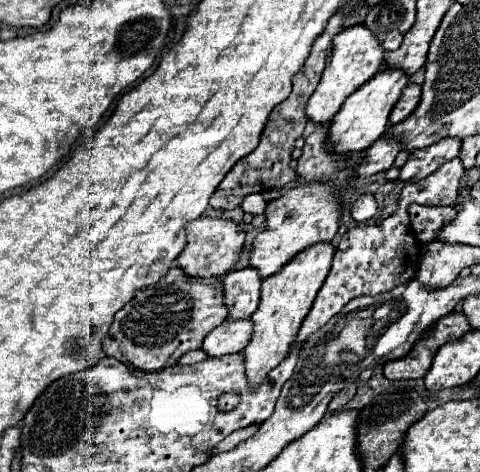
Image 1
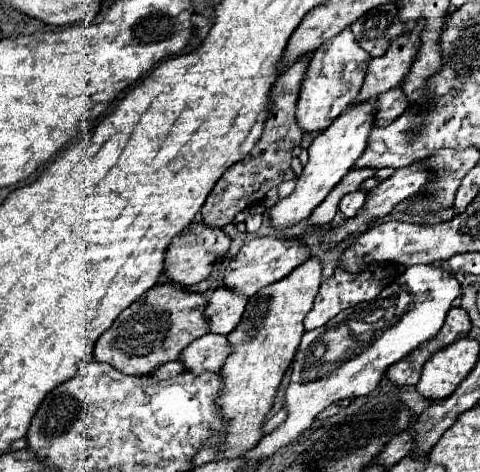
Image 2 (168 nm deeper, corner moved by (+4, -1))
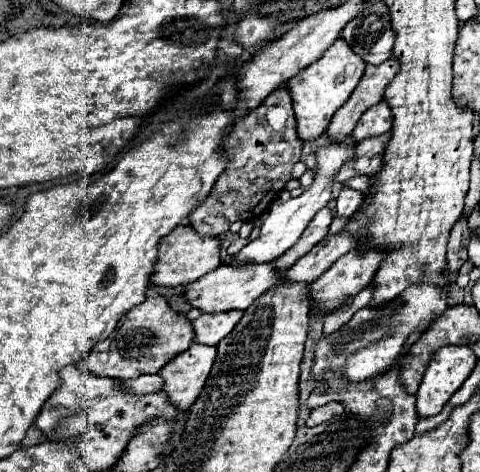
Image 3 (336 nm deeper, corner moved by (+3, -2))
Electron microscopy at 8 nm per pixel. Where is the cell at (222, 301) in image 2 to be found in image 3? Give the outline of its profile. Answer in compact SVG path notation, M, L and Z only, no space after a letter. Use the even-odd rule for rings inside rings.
M243 310L201 314L201 316L193 322L195 342L217 346L219 340L223 340L223 338L233 330L233 326L241 320L241 316L243 316Z

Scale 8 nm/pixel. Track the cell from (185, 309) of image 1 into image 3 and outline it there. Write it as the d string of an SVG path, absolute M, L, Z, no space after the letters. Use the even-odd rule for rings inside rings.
M149 296L143 304L131 308L119 320L113 336L97 342L91 348L91 352L79 362L79 368L97 376L131 380L141 374L159 372L169 360L185 352L193 344L193 340L195 336L191 320L185 314L173 310L165 296Z

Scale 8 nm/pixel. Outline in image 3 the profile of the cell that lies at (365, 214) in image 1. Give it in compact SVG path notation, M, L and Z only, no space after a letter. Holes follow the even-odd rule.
M343 186L343 190L339 192L339 196L335 200L335 212L339 216L349 218L349 216L353 216L361 208L361 204L363 204L363 194L353 190L353 188Z

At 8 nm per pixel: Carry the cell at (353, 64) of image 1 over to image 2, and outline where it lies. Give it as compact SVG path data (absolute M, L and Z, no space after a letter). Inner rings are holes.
M344 29L336 37L322 43L310 57L308 69L302 79L298 105L296 105L296 121L302 131L306 133L318 133L324 131L328 125L334 123L334 119L354 103L366 75L368 61L372 57L356 43L354 35Z

